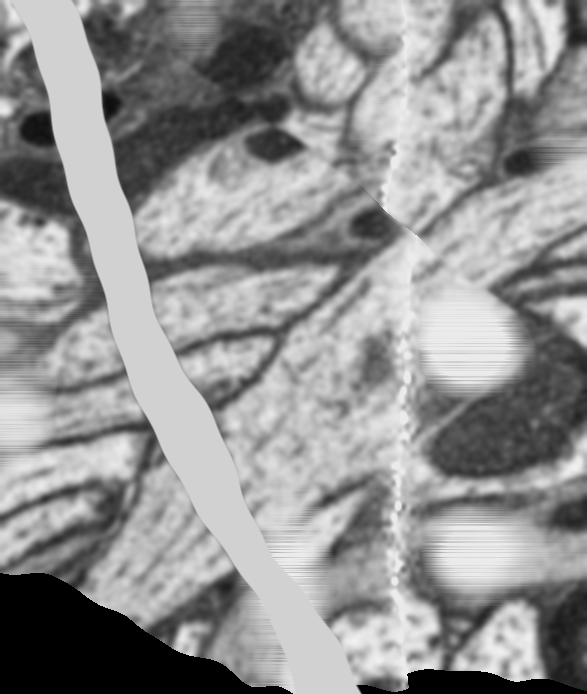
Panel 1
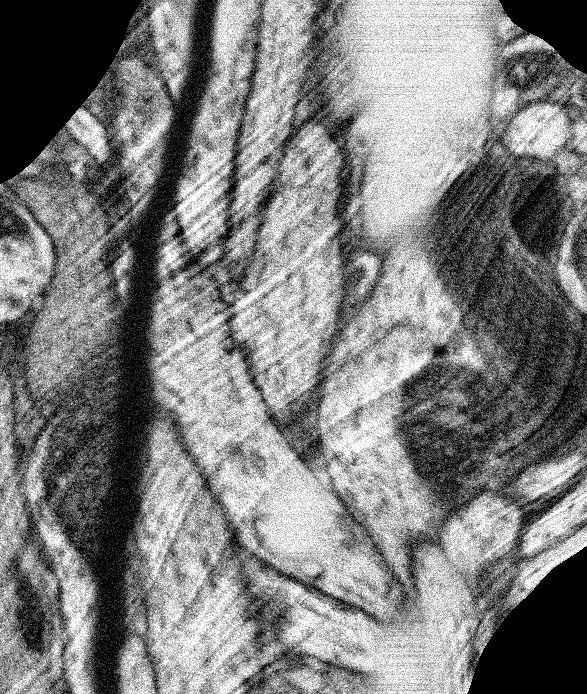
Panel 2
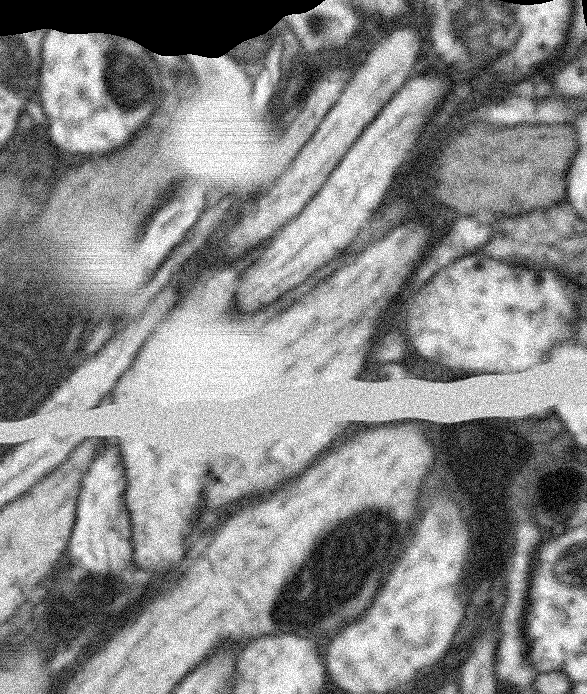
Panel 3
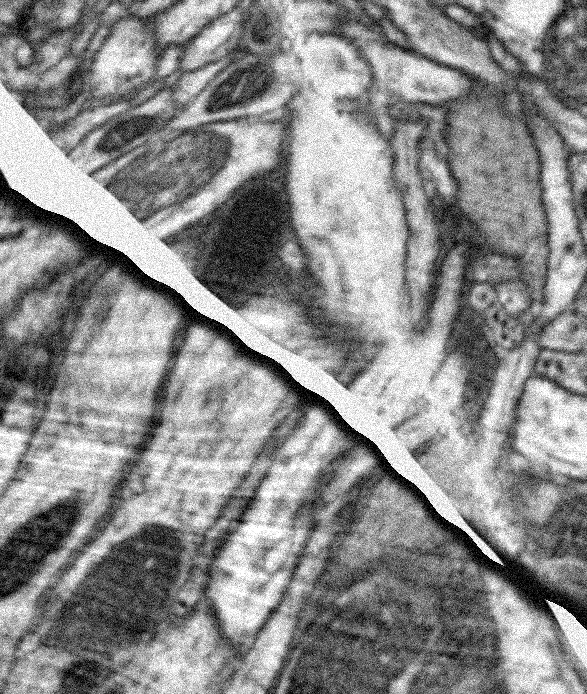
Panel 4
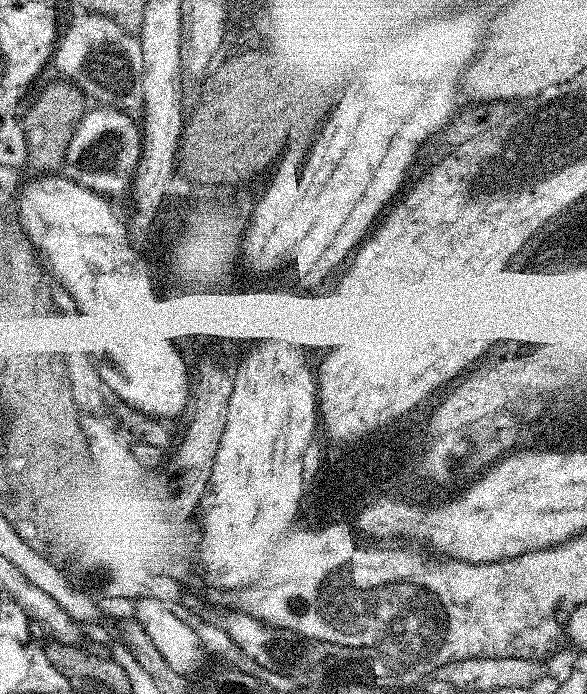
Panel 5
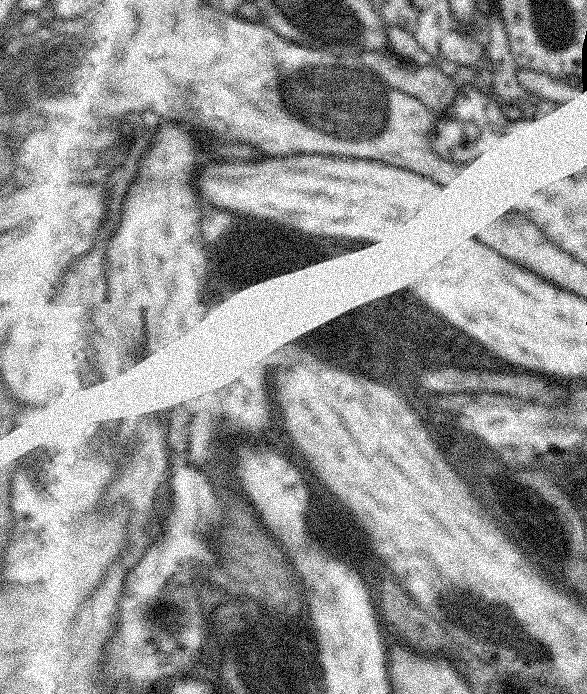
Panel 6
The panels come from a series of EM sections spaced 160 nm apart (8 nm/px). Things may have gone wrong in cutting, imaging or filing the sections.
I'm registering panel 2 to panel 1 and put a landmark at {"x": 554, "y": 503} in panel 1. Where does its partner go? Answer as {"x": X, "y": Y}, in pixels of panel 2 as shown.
{"x": 12, "y": 456}

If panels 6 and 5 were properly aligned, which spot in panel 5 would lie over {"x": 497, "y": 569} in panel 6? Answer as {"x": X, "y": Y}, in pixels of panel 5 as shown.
{"x": 585, "y": 169}

